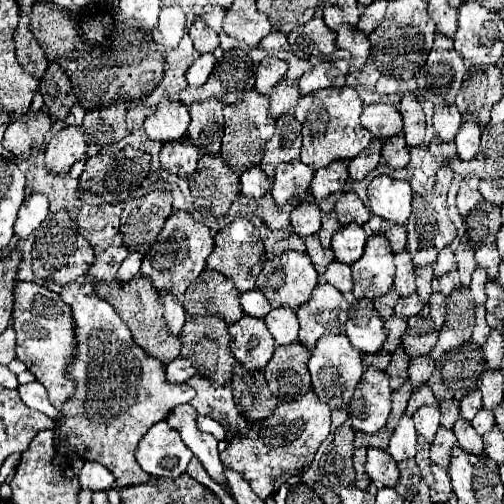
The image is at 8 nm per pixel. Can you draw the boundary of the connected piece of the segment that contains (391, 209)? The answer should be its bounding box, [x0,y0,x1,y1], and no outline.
[369,175,411,225]

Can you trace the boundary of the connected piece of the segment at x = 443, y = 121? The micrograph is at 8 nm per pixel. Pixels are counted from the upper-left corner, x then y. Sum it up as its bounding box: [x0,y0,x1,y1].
[433,105,461,141]

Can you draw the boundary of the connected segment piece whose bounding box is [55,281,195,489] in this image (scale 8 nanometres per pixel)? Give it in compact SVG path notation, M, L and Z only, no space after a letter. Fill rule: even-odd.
M71 283L65 285L61 291L61 297L67 305L73 309L73 317L77 323L77 357L71 363L69 375L77 383L75 395L63 405L63 417L57 419L55 427L55 441L65 443L75 451L77 457L83 461L101 461L105 467L111 469L115 475L115 487L125 485L139 485L149 479L149 475L139 467L135 461L135 445L139 439L147 433L149 427L153 427L157 421L163 421L171 409L175 409L181 403L189 403L195 397L195 389L187 383L171 385L165 379L165 363L147 355L131 337L131 331L127 329L125 321L117 315L113 305L99 299L93 283Z

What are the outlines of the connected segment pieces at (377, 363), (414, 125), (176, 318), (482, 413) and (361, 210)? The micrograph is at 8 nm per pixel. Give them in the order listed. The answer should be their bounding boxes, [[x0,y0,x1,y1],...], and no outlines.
[[363,349,391,369],[399,91,425,147],[163,295,187,335],[473,409,495,435],[335,191,369,225]]

